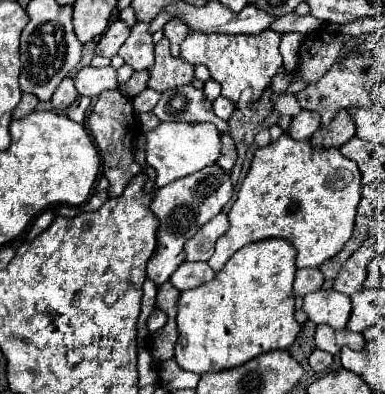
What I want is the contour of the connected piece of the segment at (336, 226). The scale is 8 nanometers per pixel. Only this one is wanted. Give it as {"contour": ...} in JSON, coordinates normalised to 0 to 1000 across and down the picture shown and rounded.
{"contour":[[[735,338],[719,358],[662,383],[652,429],[621,480],[616,510],[595,536],[595,581],[579,602],[564,607],[558,642],[538,668],[564,693],[579,683],[595,652],[616,642],[626,627],[662,612],[683,612],[694,602],[725,602],[751,612],[771,632],[777,683],[829,678],[839,662],[875,647],[891,632],[891,622],[912,607],[932,510],[938,510],[938,439],[922,409],[891,398],[881,378],[818,383],[803,358],[766,358],[745,338]]]}

